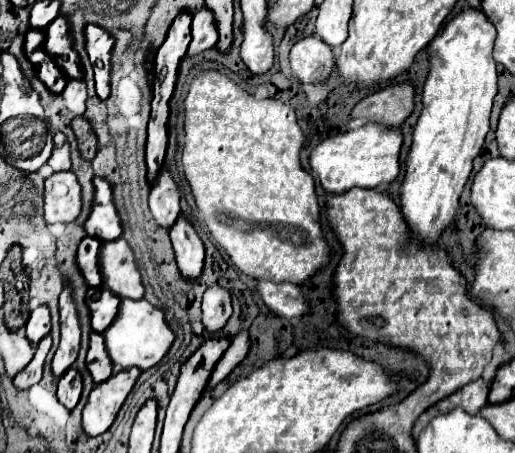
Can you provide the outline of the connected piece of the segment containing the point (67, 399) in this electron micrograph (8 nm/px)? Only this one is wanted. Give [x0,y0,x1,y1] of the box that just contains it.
[57,368,83,412]

